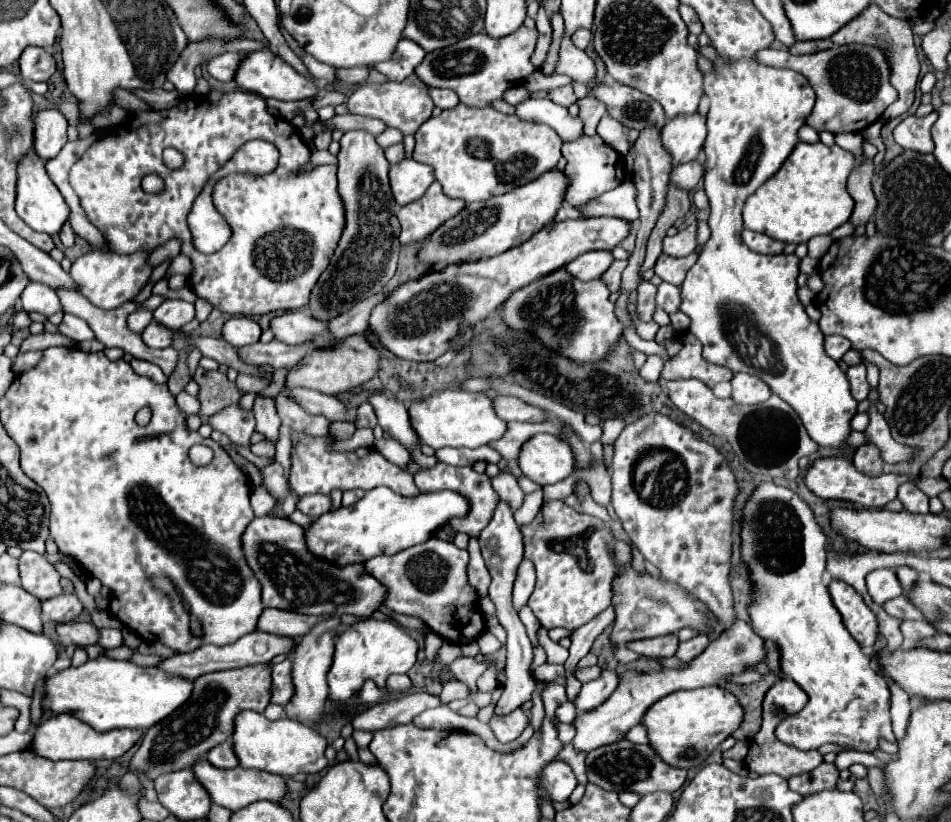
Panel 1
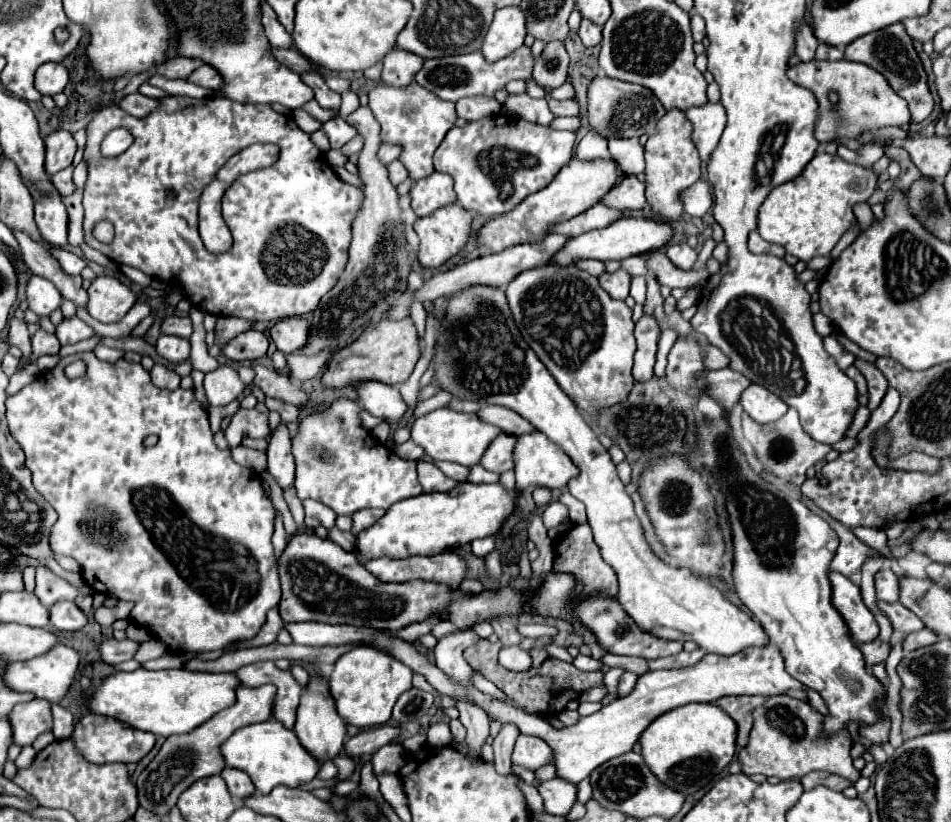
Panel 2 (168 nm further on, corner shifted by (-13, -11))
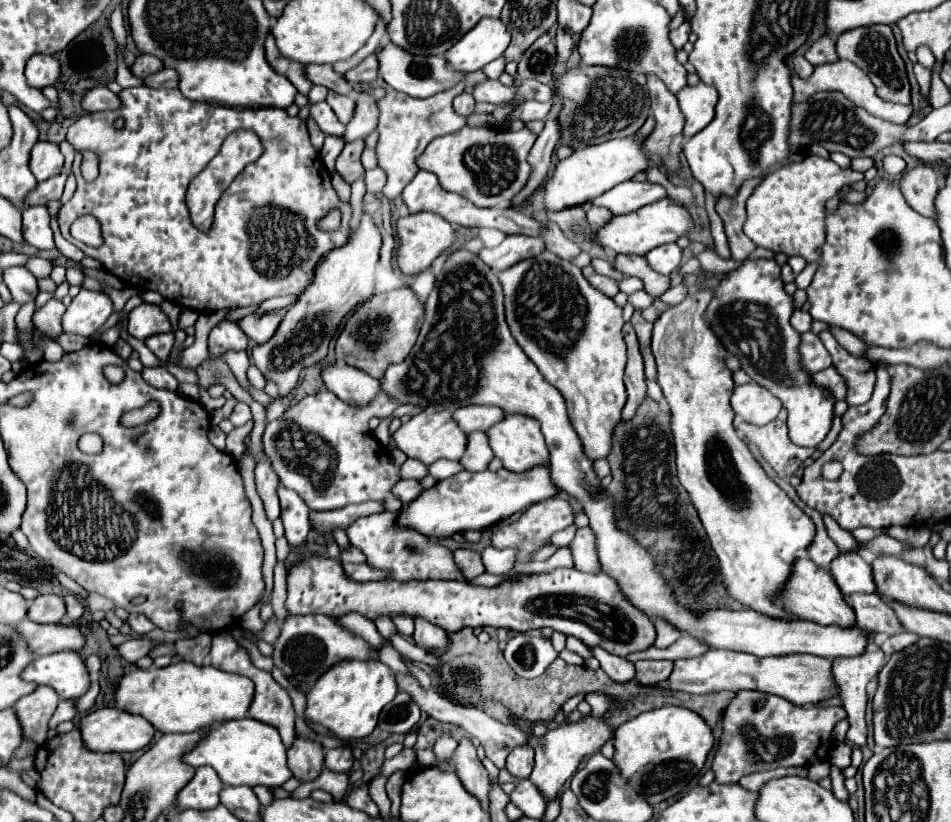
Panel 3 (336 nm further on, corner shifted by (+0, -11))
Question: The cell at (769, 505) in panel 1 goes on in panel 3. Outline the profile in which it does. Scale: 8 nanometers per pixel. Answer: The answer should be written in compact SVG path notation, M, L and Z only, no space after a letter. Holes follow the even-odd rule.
M698 289L688 293L682 303L666 309L654 321L652 331L652 353L658 365L658 383L672 413L672 435L676 447L676 467L682 487L688 491L694 509L708 533L712 549L724 571L724 585L730 597L756 609L758 613L768 613L772 617L792 617L784 609L772 603L776 591L790 577L792 563L804 549L812 543L814 525L804 511L800 511L792 499L764 473L760 463L750 453L748 445L738 437L732 419L734 411L730 407L730 397L736 387L732 371L726 367L726 349L710 329L704 319L704 311L712 299L712 289Z

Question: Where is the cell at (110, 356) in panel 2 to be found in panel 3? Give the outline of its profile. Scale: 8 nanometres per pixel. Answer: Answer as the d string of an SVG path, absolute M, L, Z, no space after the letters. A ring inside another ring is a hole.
M63 333L55 340L61 345L63 350L67 352L74 352L82 349L88 344L88 339L82 336Z

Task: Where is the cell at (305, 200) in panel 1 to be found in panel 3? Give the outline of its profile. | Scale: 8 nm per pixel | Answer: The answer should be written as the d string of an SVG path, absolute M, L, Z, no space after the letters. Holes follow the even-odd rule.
M144 85L122 89L118 97L122 101L118 109L88 113L68 129L66 141L76 151L74 177L78 181L78 189L74 197L60 209L58 223L64 239L82 249L84 255L100 261L100 265L104 265L122 281L140 289L158 291L164 299L174 301L178 307L196 309L200 313L232 307L252 307L272 297L302 295L318 259L330 249L342 247L348 241L352 207L348 203L340 203L330 183L330 173L310 143L306 121L300 117L290 117L284 109L276 107L230 109L188 101L178 89L150 89ZM118 117L124 117L126 121L122 129L114 127ZM240 127L256 131L264 145L264 153L254 163L248 163L246 169L230 183L230 187L216 203L210 229L200 231L192 225L186 207L188 186L218 153L228 133ZM84 151L96 153L100 161L100 175L92 183L86 183L80 175ZM332 209L340 209L342 213L340 227L336 231L318 229L318 221ZM82 215L92 215L98 219L104 239L100 247L84 245L70 235L72 221Z

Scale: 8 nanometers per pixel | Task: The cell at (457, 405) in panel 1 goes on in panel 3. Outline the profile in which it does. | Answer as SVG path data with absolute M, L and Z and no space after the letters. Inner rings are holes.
M422 411L414 415L408 423L402 423L400 429L392 433L392 439L400 451L404 451L410 459L418 459L424 465L430 465L436 459L458 461L466 449L466 433L458 429L456 421L452 421L450 411L440 411L440 413Z

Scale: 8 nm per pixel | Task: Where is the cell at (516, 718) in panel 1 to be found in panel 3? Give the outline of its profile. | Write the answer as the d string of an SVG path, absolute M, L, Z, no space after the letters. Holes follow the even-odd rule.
M516 747L508 759L506 759L506 769L516 777L516 779L526 779L532 773L532 765L534 765L534 751L532 747Z

